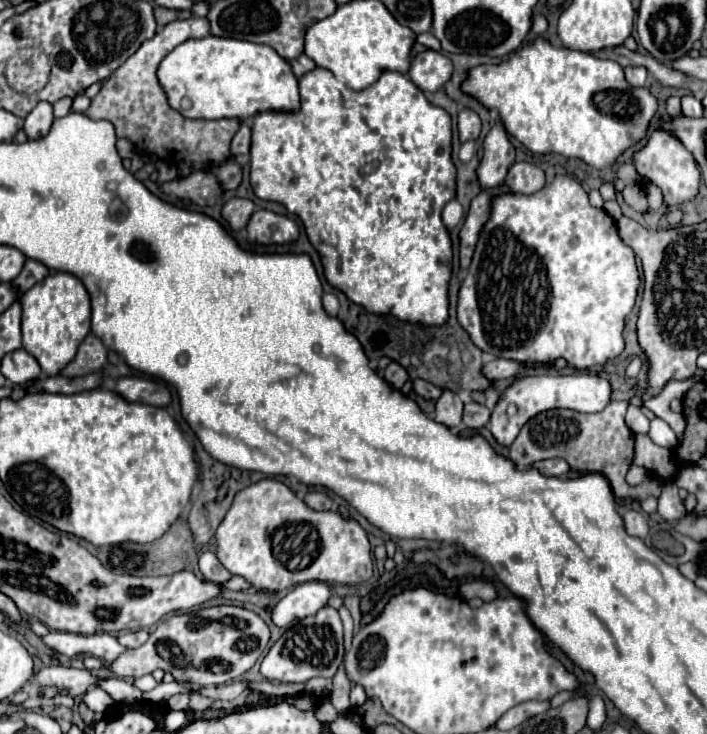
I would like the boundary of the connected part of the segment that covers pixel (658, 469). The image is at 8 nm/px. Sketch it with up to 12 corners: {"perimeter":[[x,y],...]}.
{"perimeter":[[635,436],[633,464],[669,482],[675,478],[673,452]]}

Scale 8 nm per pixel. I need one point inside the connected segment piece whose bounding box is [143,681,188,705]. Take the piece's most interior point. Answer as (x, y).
(163, 691)

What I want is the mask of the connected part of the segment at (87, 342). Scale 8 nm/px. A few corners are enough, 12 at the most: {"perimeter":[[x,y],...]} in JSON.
{"perimeter":[[95,334],[79,344],[65,366],[67,378],[99,372],[107,364],[107,348]]}

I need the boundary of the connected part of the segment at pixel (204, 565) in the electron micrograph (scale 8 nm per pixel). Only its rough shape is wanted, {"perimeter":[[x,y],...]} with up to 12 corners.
{"perimeter":[[213,552],[199,556],[199,570],[209,582],[225,584],[231,572]]}

